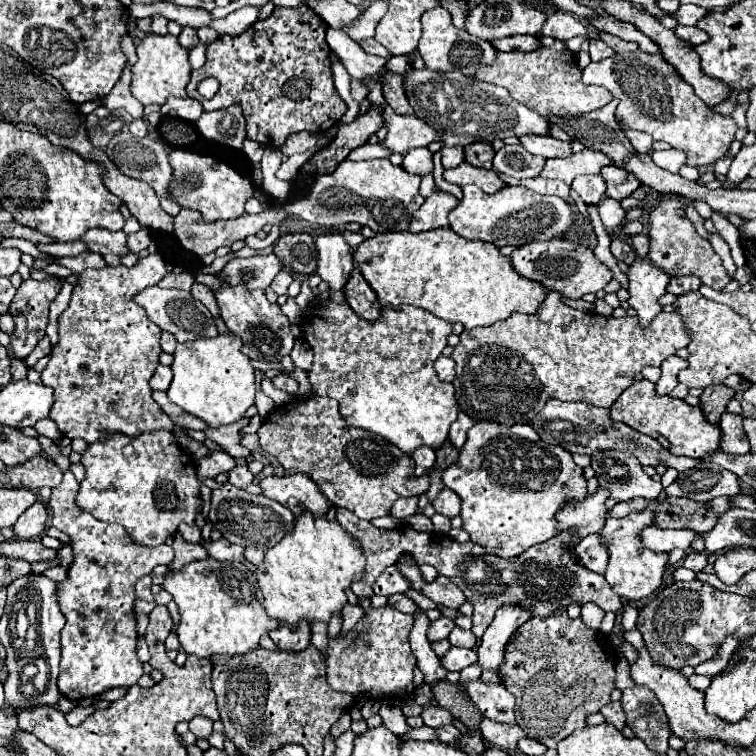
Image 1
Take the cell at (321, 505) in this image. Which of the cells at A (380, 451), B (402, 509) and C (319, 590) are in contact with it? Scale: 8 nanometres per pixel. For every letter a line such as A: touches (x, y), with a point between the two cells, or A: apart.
A: touches (315, 483)
B: apart
C: touches (314, 515)

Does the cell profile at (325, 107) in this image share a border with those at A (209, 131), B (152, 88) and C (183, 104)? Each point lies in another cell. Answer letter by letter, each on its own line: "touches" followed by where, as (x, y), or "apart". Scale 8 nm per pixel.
A: touches (227, 106)
B: touches (187, 83)
C: touches (198, 100)

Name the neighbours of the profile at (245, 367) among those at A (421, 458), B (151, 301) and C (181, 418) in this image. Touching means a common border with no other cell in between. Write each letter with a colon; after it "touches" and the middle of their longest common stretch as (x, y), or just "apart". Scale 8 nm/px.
A: apart
B: touches (199, 338)
C: touches (185, 411)

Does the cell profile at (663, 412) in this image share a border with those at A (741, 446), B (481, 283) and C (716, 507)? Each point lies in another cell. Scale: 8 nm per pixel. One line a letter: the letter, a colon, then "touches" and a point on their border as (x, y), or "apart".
A: touches (720, 436)
B: apart
C: apart

